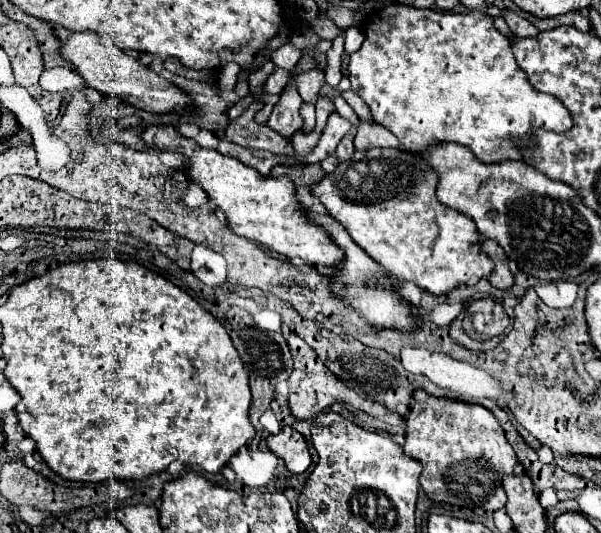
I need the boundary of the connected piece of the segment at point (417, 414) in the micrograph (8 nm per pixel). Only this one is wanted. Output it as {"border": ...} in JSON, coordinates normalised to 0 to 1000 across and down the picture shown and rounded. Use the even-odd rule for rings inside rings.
{"border":[[[697,730],[687,741],[691,756],[674,786],[677,794],[677,816],[671,846],[704,872],[700,887],[700,917],[710,925],[717,940],[727,944],[747,944],[757,951],[800,951],[810,962],[820,962],[834,951],[840,951],[840,921],[837,921],[837,895],[854,887],[854,876],[860,872],[860,854],[854,839],[844,831],[834,794],[824,786],[824,779],[807,767],[804,760],[754,752],[740,745],[720,745],[710,734]]]}

